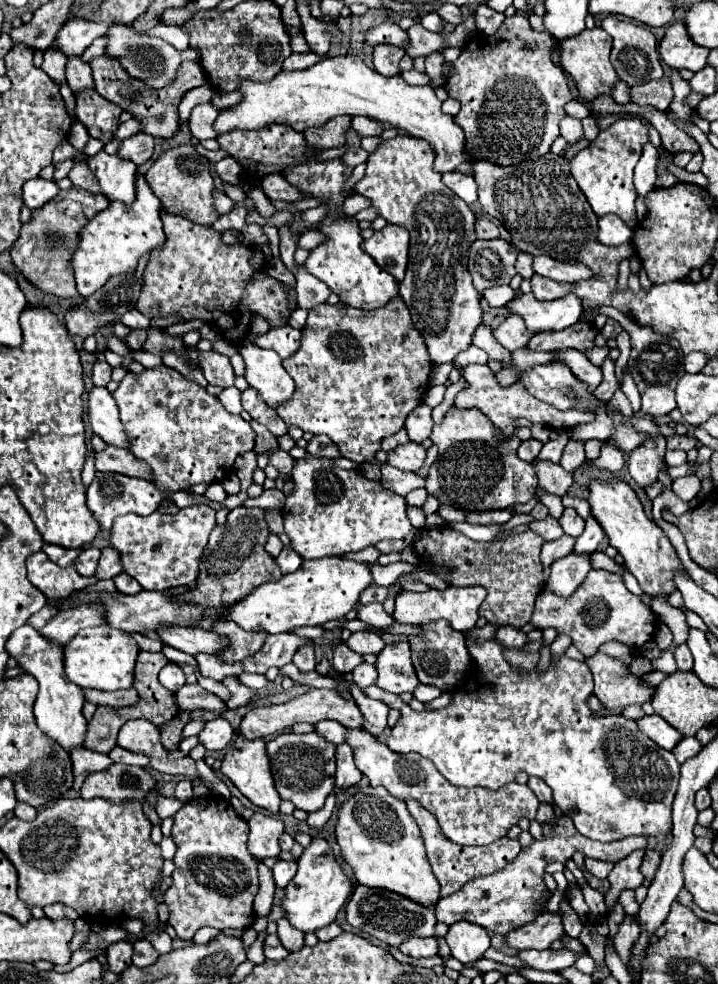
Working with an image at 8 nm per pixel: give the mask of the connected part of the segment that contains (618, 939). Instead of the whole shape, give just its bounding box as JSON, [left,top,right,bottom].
[613,916,639,964]

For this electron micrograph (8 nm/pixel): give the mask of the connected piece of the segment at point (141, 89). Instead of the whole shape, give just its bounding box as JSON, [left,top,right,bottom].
[91,56,205,138]

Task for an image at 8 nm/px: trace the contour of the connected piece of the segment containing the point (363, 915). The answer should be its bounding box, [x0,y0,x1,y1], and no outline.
[345,886,449,952]

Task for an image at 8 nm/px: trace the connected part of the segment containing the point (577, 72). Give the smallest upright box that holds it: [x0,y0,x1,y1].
[559,28,617,102]

